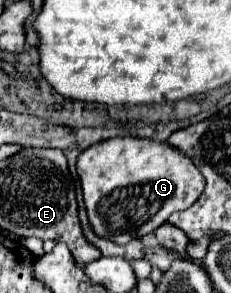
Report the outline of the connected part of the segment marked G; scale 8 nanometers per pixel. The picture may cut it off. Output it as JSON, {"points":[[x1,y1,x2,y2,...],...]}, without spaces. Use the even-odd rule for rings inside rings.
{"points":[[117,136,91,144,77,158,77,174,95,234,117,244,151,234,173,212,189,208,205,188,205,178,179,148,133,136]]}

